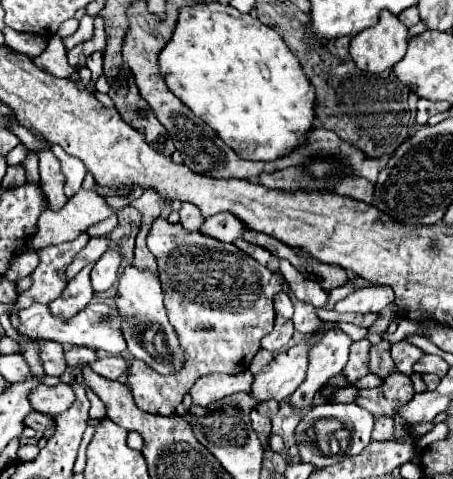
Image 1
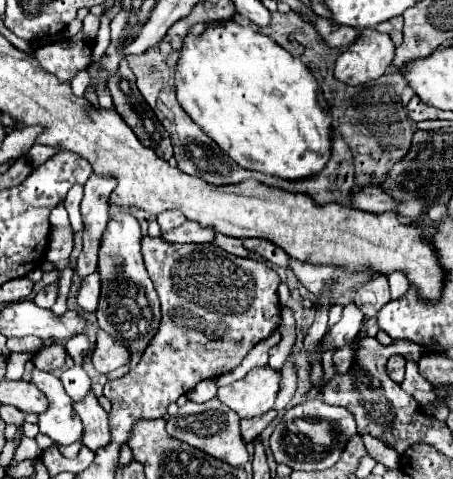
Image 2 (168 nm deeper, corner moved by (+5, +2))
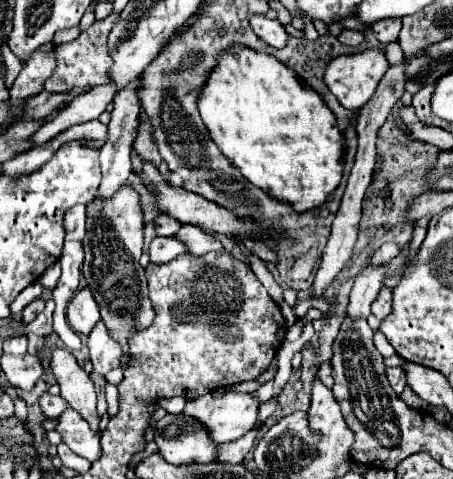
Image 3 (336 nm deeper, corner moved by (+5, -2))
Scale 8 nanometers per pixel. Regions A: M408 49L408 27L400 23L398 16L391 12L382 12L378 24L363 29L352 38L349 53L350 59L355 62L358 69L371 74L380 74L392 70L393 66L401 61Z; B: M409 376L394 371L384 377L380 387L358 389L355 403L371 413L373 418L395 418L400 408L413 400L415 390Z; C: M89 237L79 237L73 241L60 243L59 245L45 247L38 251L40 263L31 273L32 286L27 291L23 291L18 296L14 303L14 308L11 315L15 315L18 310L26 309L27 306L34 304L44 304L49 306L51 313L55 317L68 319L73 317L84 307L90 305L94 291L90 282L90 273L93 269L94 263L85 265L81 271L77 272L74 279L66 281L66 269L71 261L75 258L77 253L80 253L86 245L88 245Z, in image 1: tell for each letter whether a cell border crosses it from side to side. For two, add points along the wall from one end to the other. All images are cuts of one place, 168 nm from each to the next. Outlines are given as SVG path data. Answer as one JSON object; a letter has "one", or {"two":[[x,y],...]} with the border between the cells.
{"A":"one","B":"one","C":{"two":[[68,282],[61,292],[47,304]]}}

